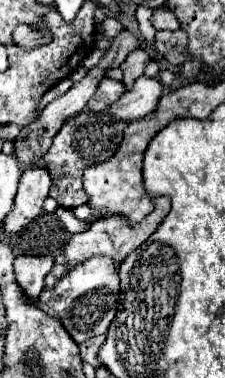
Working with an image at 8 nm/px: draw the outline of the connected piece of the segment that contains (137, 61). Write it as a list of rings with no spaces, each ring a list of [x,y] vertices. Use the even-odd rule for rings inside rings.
[[[140,46],[140,50],[132,50],[132,54],[128,54],[128,58],[122,62],[122,72],[124,72],[124,86],[132,86],[132,82],[138,78],[138,76],[142,76],[142,72],[144,72],[144,68],[148,66],[148,62],[150,62],[152,58],[150,58],[150,52],[146,50],[146,48],[142,48]]]

